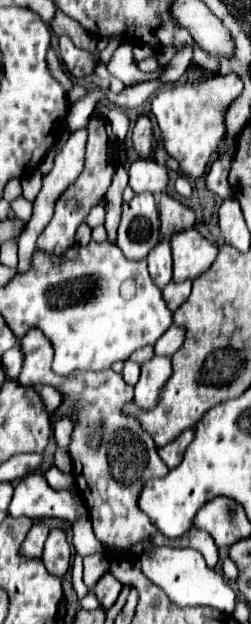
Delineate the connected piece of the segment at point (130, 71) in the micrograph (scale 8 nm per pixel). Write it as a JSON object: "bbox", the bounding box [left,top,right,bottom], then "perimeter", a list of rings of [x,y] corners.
{"bbox":[107,40,163,86],"perimeter":[[[129,40],[123,41],[123,44],[113,52],[111,60],[107,62],[107,70],[109,70],[115,78],[123,80],[127,86],[133,86],[135,82],[145,82],[145,80],[155,80],[155,78],[159,78],[159,74],[163,72],[163,66],[161,66],[157,72],[151,72],[151,74],[145,74],[145,72],[141,72],[141,70],[135,66],[132,52],[133,45],[133,42],[129,42]]]}

